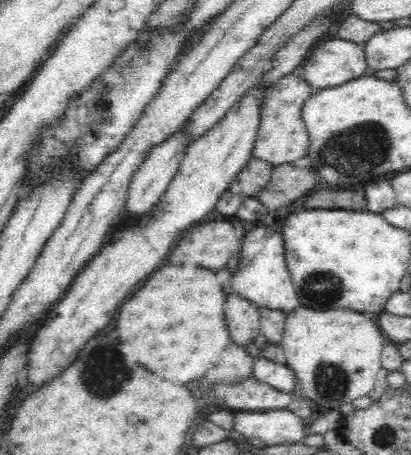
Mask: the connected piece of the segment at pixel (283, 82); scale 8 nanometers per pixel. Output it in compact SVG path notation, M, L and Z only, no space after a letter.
M293 73L276 80L265 90L260 110L260 128L254 143L253 157L272 166L296 162L306 156L310 146L309 135L302 119L302 105L312 94L312 87L302 76Z

